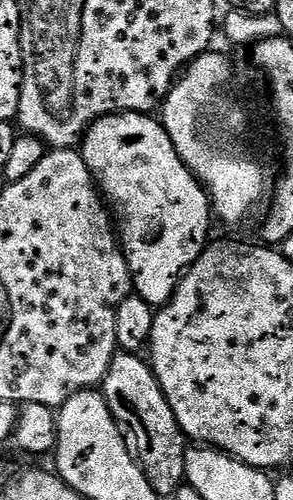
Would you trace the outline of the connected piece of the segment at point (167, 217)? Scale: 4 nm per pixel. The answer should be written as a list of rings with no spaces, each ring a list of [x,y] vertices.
[[[109,114],[96,120],[81,139],[80,153],[103,199],[116,215],[116,233],[130,269],[133,293],[139,294],[149,306],[165,306],[178,290],[182,275],[208,245],[212,219],[210,195],[176,152],[161,121],[149,114]]]

